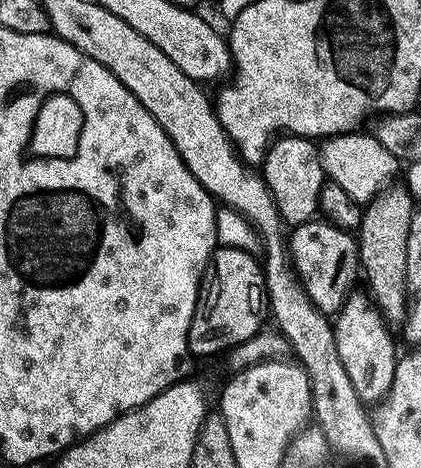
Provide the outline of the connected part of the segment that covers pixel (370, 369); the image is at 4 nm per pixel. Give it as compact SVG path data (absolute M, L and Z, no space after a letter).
M353 293L344 303L344 308L334 319L338 357L342 357L342 369L350 377L350 385L358 393L360 402L365 405L376 405L387 396L394 381L394 369L398 358L396 343L392 340L389 324L376 309L375 303L367 294Z

